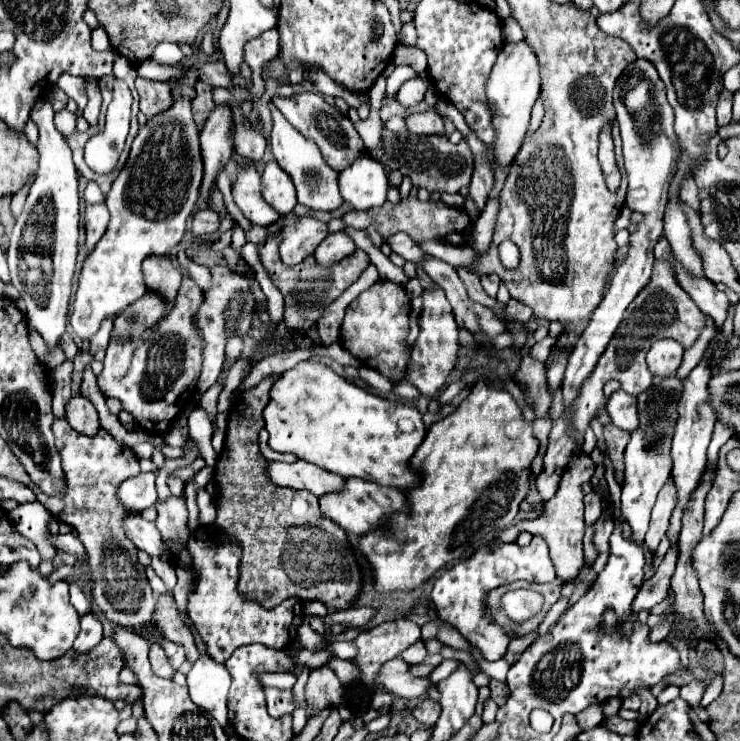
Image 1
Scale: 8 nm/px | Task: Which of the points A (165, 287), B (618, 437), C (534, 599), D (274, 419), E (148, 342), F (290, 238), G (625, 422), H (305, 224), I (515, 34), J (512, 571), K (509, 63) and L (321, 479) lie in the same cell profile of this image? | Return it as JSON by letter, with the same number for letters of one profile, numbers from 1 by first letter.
{"A":1,"B":2,"C":3,"D":4,"E":5,"F":6,"G":7,"H":6,"I":8,"J":9,"K":10,"L":11}

